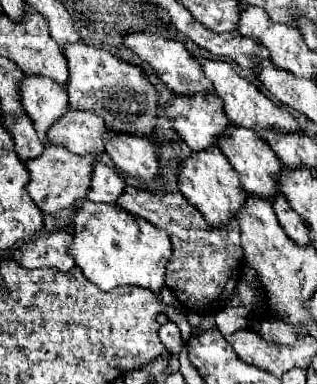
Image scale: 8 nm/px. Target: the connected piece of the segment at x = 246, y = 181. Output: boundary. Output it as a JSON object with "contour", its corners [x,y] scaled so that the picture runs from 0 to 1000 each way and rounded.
{"contour":[[[722,326],[722,352],[697,352],[697,362],[685,367],[685,383],[703,393],[703,404],[722,414],[735,440],[754,451],[760,482],[779,503],[804,503],[811,513],[836,513],[836,518],[855,518],[874,503],[874,477],[861,471],[861,456],[886,435],[886,419],[861,398],[861,388],[836,367],[823,367],[811,341]]]}

